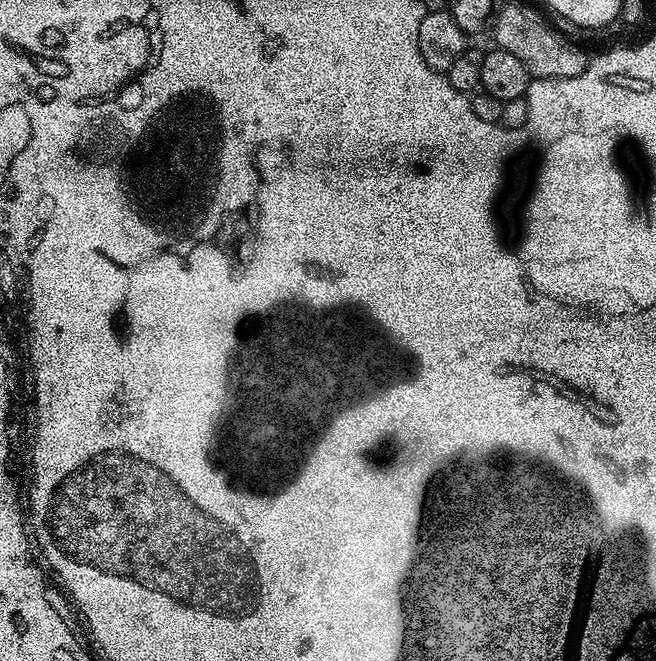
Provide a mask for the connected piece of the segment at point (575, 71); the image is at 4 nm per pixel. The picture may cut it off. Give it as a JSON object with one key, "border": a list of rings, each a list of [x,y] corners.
{"border":[[[508,4],[499,9],[494,16],[494,28],[496,24],[495,47],[506,50],[506,54],[514,54],[522,66],[526,66],[529,77],[538,79],[570,79],[582,74],[589,64],[589,53],[584,53],[574,41],[568,36],[563,36],[546,17],[539,7],[527,8],[524,4]]]}

